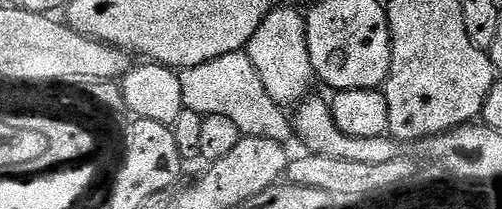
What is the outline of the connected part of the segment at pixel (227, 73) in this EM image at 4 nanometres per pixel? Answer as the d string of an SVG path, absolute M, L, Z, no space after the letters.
M245 52L229 53L215 61L183 69L178 73L178 78L180 91L184 91L186 108L201 113L203 117L224 115L232 119L244 137L259 137L283 143L291 140L292 121L287 110L277 105L268 91L264 91L264 83L260 83L260 75L256 67L252 67L252 59Z

